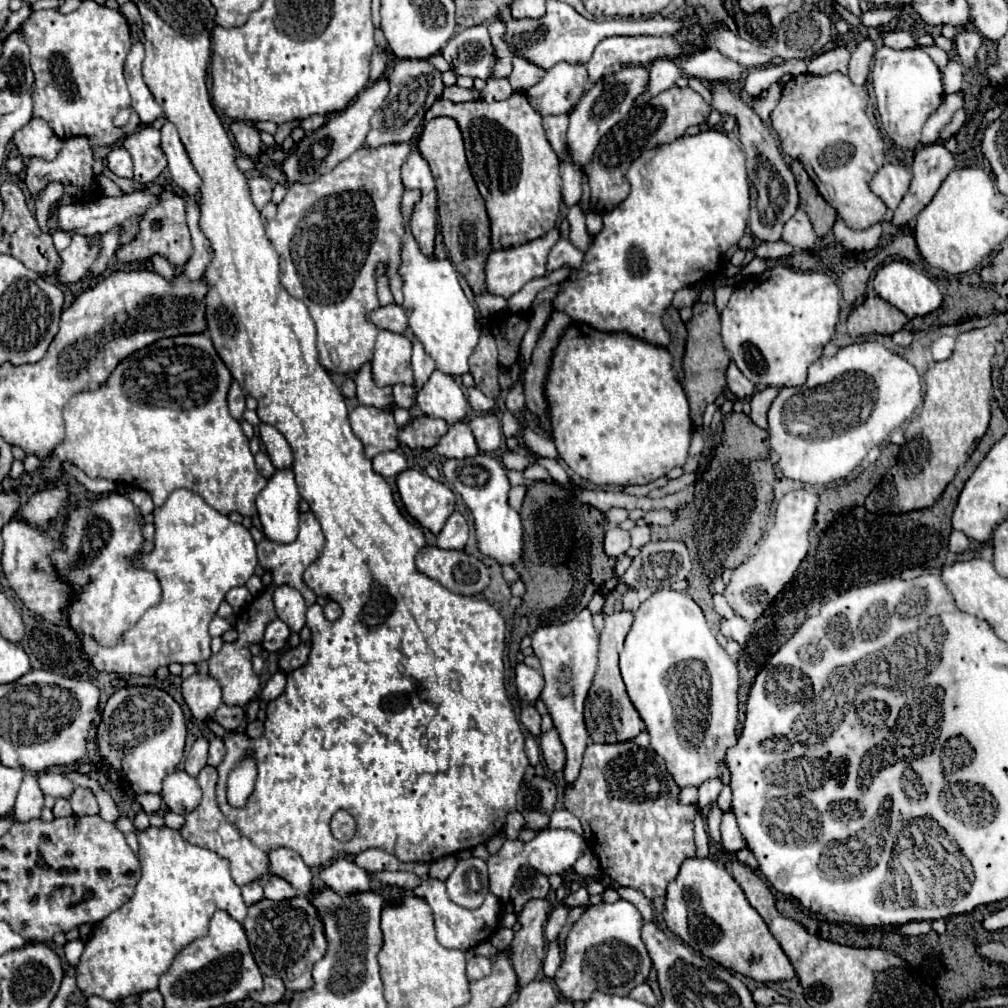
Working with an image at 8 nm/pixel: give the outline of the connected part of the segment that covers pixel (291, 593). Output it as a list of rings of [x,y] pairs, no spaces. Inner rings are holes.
[[[277,586],[273,592],[273,602],[277,616],[291,628],[291,632],[299,632],[305,626],[305,600],[301,592],[289,586]]]

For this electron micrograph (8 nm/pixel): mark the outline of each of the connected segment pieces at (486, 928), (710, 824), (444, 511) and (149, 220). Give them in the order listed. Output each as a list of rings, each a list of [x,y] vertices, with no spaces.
[[[429,878],[429,880],[421,882],[413,890],[413,894],[429,902],[429,906],[431,906],[431,910],[435,914],[437,940],[445,948],[457,948],[457,950],[463,950],[463,952],[471,950],[477,944],[489,940],[497,932],[497,928],[499,928],[499,922],[501,922],[501,900],[497,900],[497,896],[493,896],[491,892],[487,894],[485,902],[479,908],[475,908],[475,910],[467,910],[467,908],[461,908],[455,902],[451,902],[447,892],[445,892],[445,882],[441,882],[441,880],[431,880]]]
[[[711,804],[709,816],[707,816],[707,832],[715,842],[721,842],[721,834],[719,834],[719,822],[721,822],[721,810],[717,804]]]
[[[407,468],[397,476],[399,496],[409,512],[423,528],[439,534],[451,512],[455,510],[455,494],[425,472]]]
[[[163,192],[159,196],[159,204],[149,210],[151,212],[145,212],[145,216],[141,218],[139,236],[121,248],[117,252],[117,258],[123,262],[139,262],[139,260],[149,260],[149,256],[153,254],[161,254],[171,262],[175,270],[181,270],[193,252],[191,236],[185,220],[185,198],[175,192]]]

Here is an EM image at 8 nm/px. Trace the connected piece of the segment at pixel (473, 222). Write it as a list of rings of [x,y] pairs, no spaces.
[[[439,116],[433,118],[421,134],[419,152],[431,166],[435,186],[437,186],[437,200],[439,200],[439,222],[445,238],[447,252],[457,268],[457,272],[467,280],[475,294],[487,294],[485,288],[485,262],[491,254],[491,230],[489,218],[485,210],[485,202],[477,190],[477,184],[471,176],[465,146],[461,138],[461,130],[453,118]]]

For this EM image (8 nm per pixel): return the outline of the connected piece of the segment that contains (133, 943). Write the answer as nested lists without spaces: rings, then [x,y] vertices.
[[[167,826],[137,830],[137,838],[143,874],[135,894],[95,926],[75,970],[77,986],[85,998],[99,996],[115,1002],[123,996],[155,990],[159,976],[169,970],[173,958],[193,940],[205,936],[215,910],[225,908],[239,922],[247,916],[241,888],[229,872],[229,860],[187,842]]]

